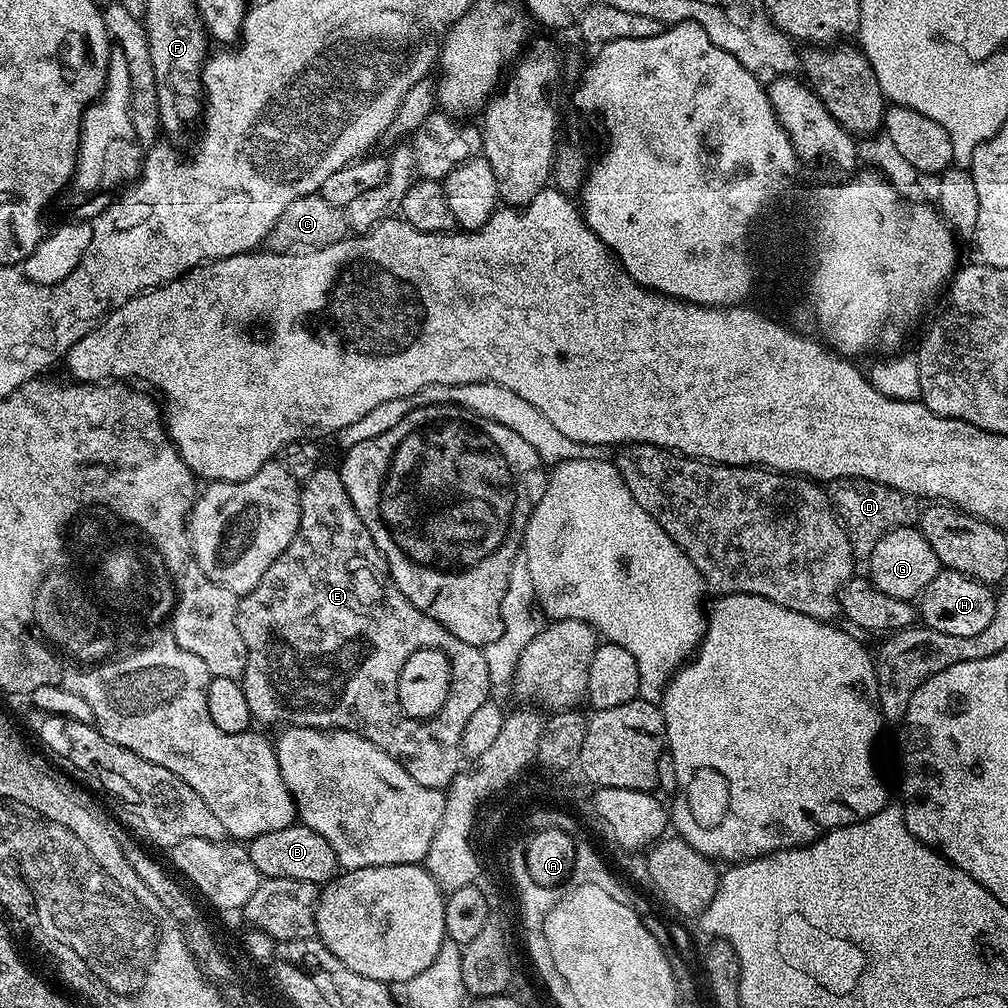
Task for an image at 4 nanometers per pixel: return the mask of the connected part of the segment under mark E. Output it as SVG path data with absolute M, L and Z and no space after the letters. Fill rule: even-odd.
M318 467L314 470L314 474L310 474L310 478L306 478L302 482L300 525L294 534L294 542L290 542L290 546L286 546L286 550L276 559L274 566L270 566L270 570L266 570L266 574L262 574L262 582L258 582L258 586L254 586L254 590L250 590L236 601L238 634L242 634L242 642L246 642L246 670L242 677L246 702L250 702L253 721L259 723L261 720L264 724L280 724L279 726L289 728L326 728L337 732L358 734L362 738L374 742L374 746L378 746L378 750L386 750L386 754L390 754L390 758L394 758L394 762L398 762L402 766L402 770L406 770L406 774L410 774L410 778L414 778L414 782L418 782L421 786L444 790L462 770L460 747L462 746L462 730L466 730L466 722L470 722L470 717L478 711L478 706L485 704L494 692L494 685L490 682L490 670L486 670L484 649L470 646L468 640L454 638L454 634L450 630L446 630L446 626L442 626L438 622L434 622L434 618L422 614L420 608L415 608L412 601L404 597L396 583L393 582L392 575L388 573L386 558L378 550L374 538L370 538L370 530L366 530L362 518L358 518L358 510L354 510L354 506L350 502L350 494L346 494L346 488L347 486L342 482L340 473L335 467ZM423 648L436 648L438 651L444 652L449 660L452 681L448 697L441 709L427 720L416 720L408 717L400 705L399 674L402 673L406 660L415 651Z

